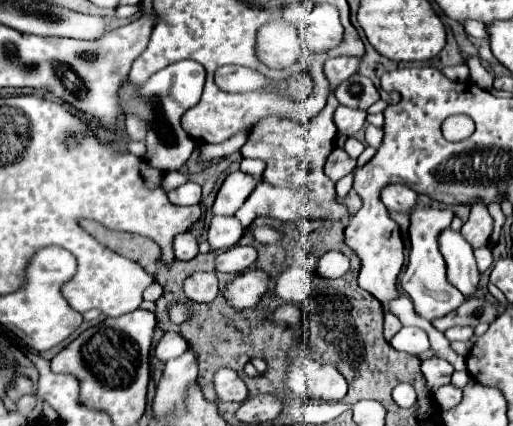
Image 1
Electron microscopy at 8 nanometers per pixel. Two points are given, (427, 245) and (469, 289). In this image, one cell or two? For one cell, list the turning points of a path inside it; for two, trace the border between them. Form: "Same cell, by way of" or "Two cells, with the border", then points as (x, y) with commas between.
Two cells, with the border (451, 226), (444, 228), (439, 233), (439, 251), (446, 263), (447, 279), (466, 298)

